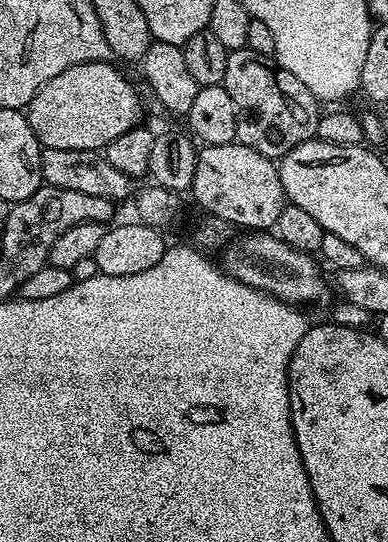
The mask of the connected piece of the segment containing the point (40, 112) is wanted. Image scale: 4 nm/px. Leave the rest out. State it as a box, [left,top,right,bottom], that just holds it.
[27,61,141,151]

